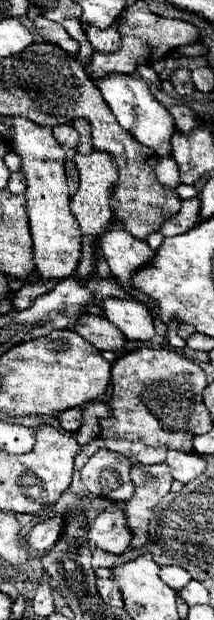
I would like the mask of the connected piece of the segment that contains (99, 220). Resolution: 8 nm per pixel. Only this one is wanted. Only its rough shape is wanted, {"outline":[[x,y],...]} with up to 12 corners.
{"outline":[[101,150],[75,154],[71,212],[83,232],[77,278],[95,270],[93,244],[113,218],[117,166]]}

